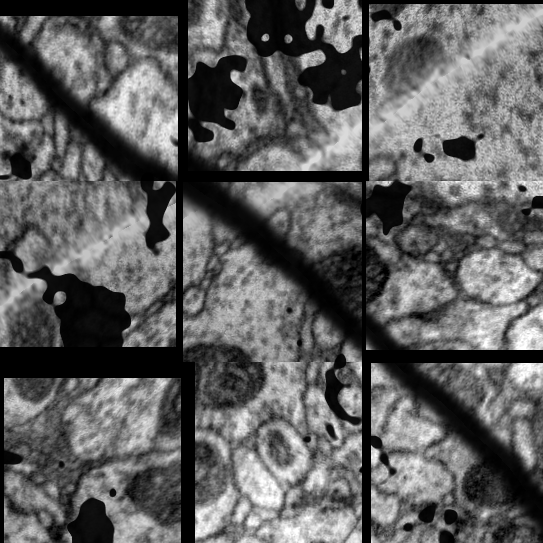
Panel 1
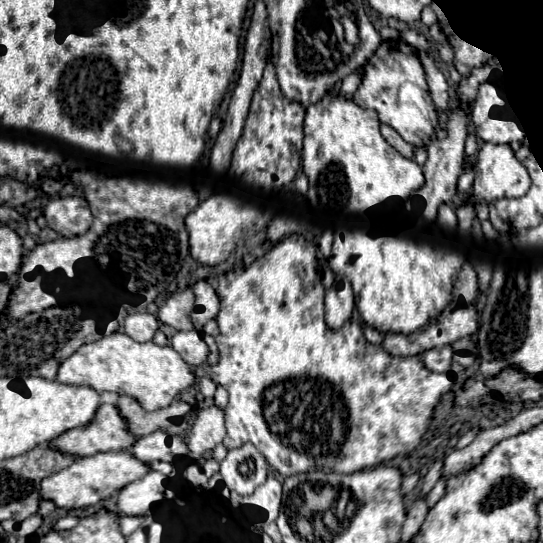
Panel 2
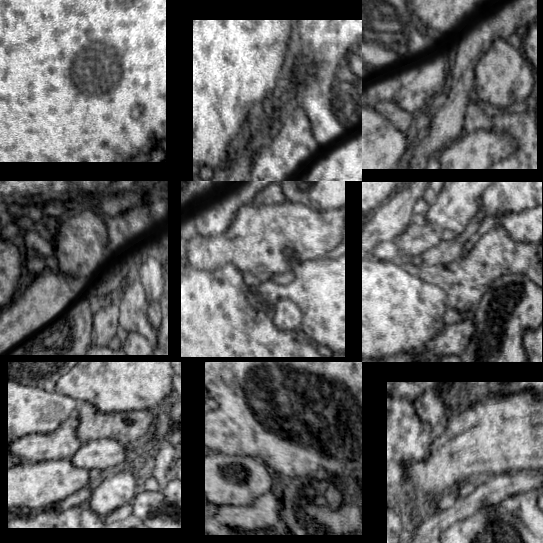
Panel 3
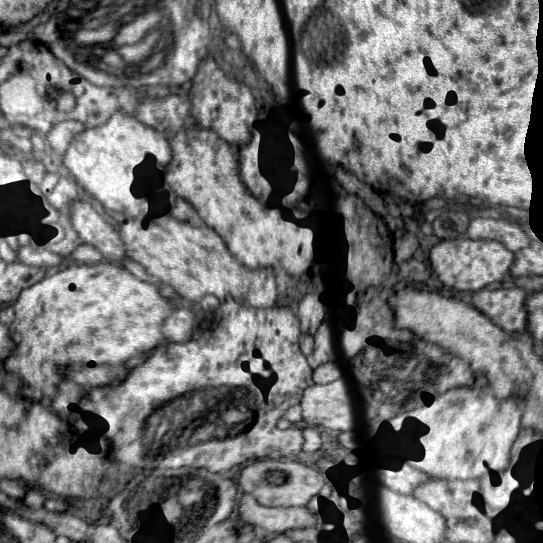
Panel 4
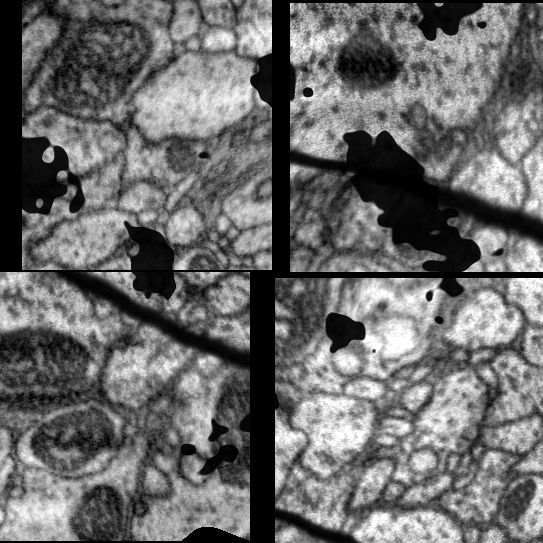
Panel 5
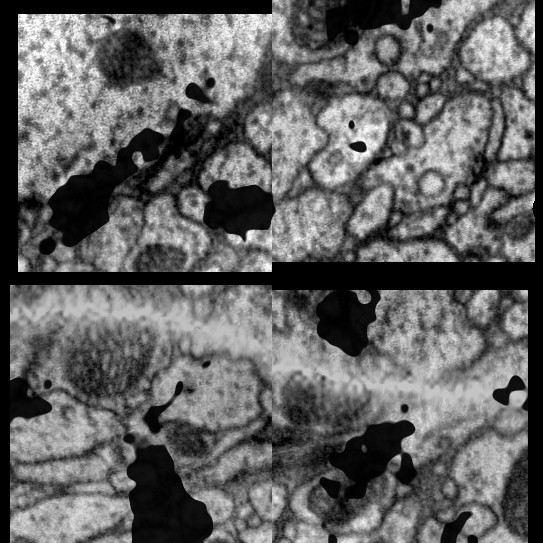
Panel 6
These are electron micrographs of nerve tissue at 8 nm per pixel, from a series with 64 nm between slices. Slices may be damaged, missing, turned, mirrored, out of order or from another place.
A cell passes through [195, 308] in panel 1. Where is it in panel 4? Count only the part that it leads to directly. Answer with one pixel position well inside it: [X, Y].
[177, 328]

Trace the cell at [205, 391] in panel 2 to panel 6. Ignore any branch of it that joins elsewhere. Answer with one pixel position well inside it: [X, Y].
[271, 402]

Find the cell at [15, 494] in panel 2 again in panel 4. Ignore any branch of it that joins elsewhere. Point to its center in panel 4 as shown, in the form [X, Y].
[468, 521]

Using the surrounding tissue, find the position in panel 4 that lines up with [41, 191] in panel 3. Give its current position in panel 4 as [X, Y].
[399, 184]

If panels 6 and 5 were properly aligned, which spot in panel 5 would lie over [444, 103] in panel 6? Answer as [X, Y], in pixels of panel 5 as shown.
[427, 389]

